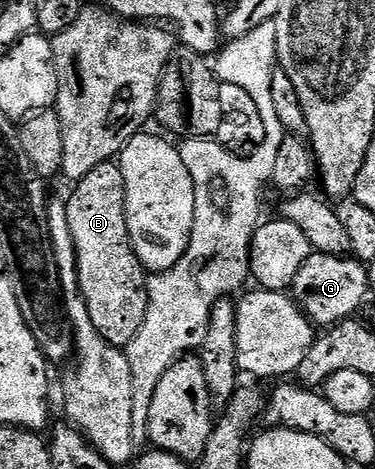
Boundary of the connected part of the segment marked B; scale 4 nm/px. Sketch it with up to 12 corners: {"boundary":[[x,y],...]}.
{"boundary":[[119,162],[66,199],[80,296],[124,349],[148,308]]}

